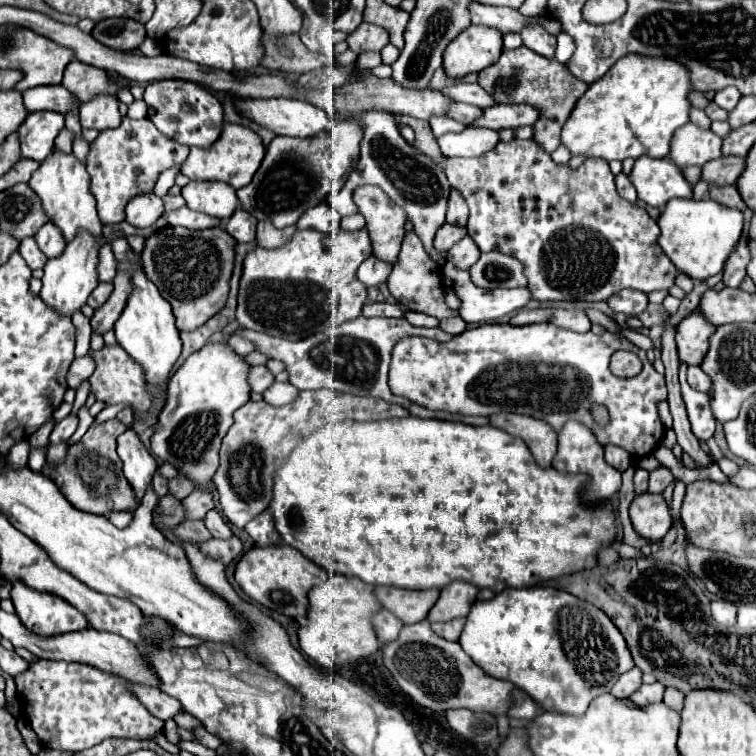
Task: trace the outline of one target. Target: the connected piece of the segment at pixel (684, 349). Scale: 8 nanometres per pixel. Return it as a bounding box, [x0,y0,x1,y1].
[677,310,715,366]

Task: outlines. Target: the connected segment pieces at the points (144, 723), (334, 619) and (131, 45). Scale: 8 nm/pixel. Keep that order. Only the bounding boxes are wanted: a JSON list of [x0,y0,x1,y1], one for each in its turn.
[[13,658,163,752],[297,574,381,670],[91,18,145,52]]

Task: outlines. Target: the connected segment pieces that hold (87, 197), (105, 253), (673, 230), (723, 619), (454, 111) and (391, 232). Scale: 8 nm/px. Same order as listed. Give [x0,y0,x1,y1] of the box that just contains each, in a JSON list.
[[29,148,105,242],[99,242,115,282],[657,198,743,280],[711,600,737,626],[447,102,483,126],[353,186,407,262]]

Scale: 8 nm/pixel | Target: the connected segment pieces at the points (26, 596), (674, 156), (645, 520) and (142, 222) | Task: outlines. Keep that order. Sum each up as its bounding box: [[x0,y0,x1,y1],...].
[[11,580,87,636],[669,122,723,168],[629,494,671,540],[125,194,163,228]]

